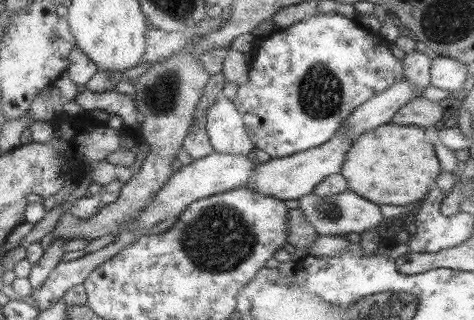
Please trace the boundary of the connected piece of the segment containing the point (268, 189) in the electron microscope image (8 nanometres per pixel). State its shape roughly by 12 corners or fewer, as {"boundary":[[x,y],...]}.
{"boundary":[[347,137],[256,164],[242,187],[297,200],[340,172]]}

